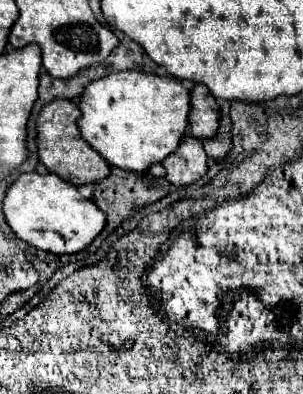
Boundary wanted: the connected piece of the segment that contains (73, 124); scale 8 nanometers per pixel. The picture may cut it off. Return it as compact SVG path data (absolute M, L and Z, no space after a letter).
M56 99L42 107L42 111L38 115L38 123L36 123L40 161L46 165L46 169L50 173L60 175L64 181L68 181L72 185L100 183L104 177L110 175L110 165L98 151L94 151L82 139L80 129L78 129L78 119L80 119L80 109L74 101Z

